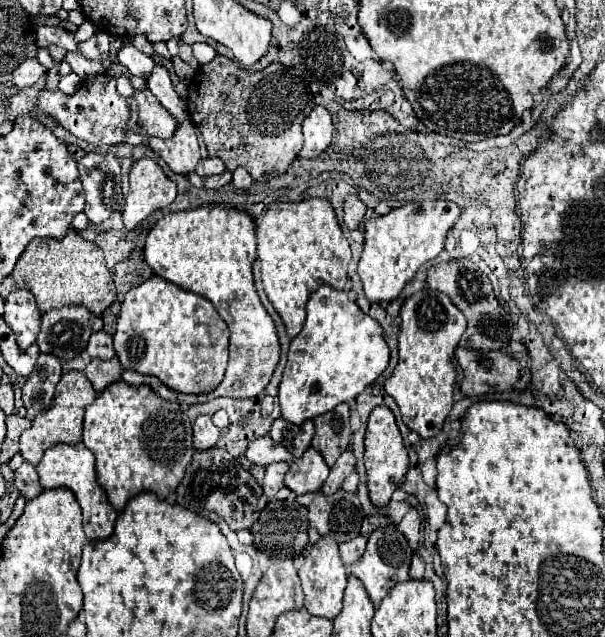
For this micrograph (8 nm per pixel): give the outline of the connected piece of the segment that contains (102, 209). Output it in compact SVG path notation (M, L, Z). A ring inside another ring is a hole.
M89 152L79 160L81 182L85 190L85 216L91 224L101 224L113 212L121 212L121 168L111 152Z

